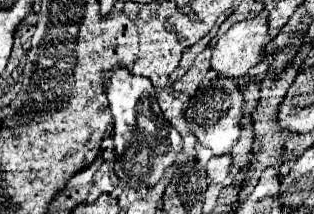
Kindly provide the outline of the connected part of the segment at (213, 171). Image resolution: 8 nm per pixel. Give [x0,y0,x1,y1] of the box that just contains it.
[206,154,230,188]

